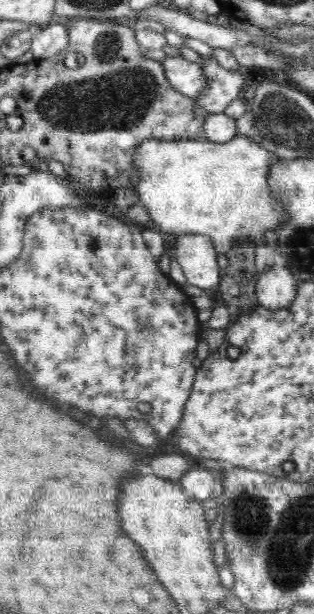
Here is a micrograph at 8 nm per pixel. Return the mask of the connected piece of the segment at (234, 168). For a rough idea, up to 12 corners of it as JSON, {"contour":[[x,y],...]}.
{"contour":[[250,135],[147,140],[137,202],[218,253],[286,221]]}

